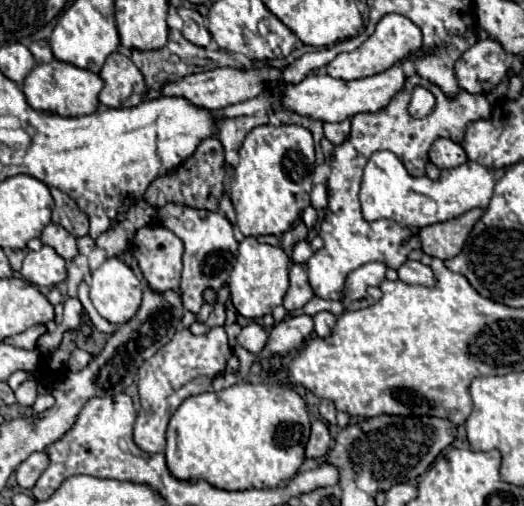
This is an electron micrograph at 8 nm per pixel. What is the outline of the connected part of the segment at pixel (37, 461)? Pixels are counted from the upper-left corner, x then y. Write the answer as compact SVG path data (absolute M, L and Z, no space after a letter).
M33 452L17 470L17 484L25 490L31 490L35 486L35 482L39 480L39 476L47 470L49 466L49 454L47 452Z

